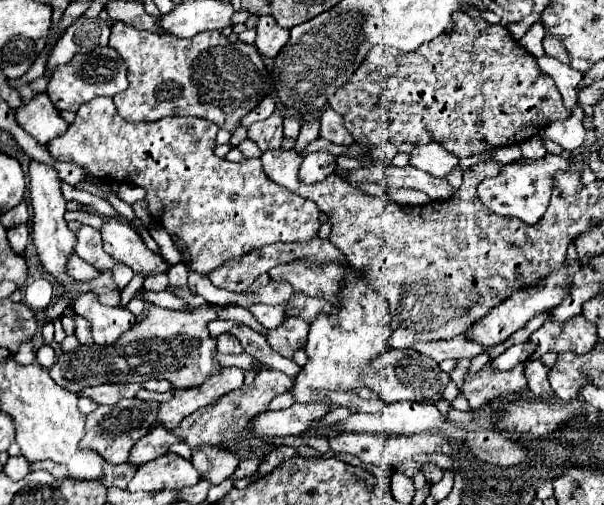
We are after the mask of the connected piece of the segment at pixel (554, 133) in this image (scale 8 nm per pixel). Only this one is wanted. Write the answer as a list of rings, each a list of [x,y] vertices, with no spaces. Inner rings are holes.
[[[577,103],[573,108],[571,118],[551,122],[549,130],[545,130],[545,136],[553,142],[557,142],[563,150],[579,150],[585,140],[585,128],[583,128],[583,108]]]

